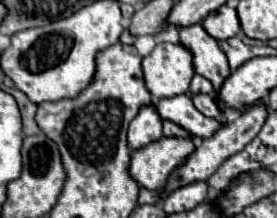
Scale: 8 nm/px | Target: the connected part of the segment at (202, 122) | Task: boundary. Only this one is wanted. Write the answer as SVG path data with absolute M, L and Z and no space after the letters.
M180 94L174 98L162 98L156 102L156 106L164 120L172 120L180 124L182 128L190 130L196 138L210 138L216 130L224 126L216 118L206 118L204 114L200 114L190 102L188 94Z

